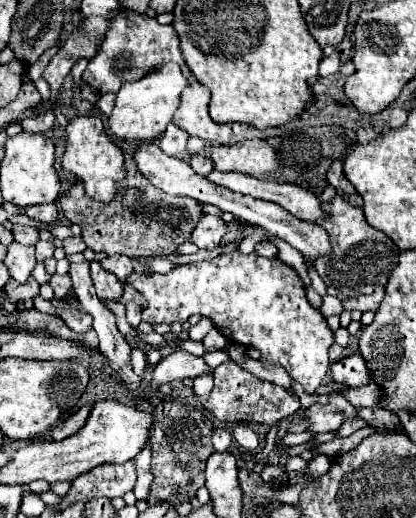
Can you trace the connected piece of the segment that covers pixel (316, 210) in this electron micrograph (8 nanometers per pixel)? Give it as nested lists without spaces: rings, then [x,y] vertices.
[[[212,171],[208,179],[236,193],[246,193],[256,199],[272,201],[302,221],[324,221],[326,219],[326,211],[320,209],[320,201],[316,199],[316,195],[304,187],[256,179],[252,175],[242,175],[242,173],[220,173],[220,171]]]

